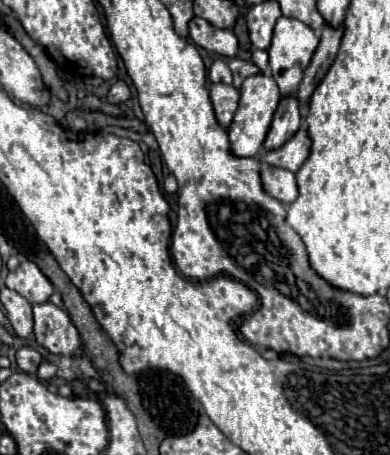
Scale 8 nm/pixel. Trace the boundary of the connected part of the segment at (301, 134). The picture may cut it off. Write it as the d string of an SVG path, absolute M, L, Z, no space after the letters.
M303 124L291 140L287 140L277 150L267 150L265 154L259 156L259 160L265 164L273 164L275 168L285 168L289 172L297 172L301 168L301 164L305 162L305 158L309 156L309 148L311 148L311 140L309 140L307 128Z

